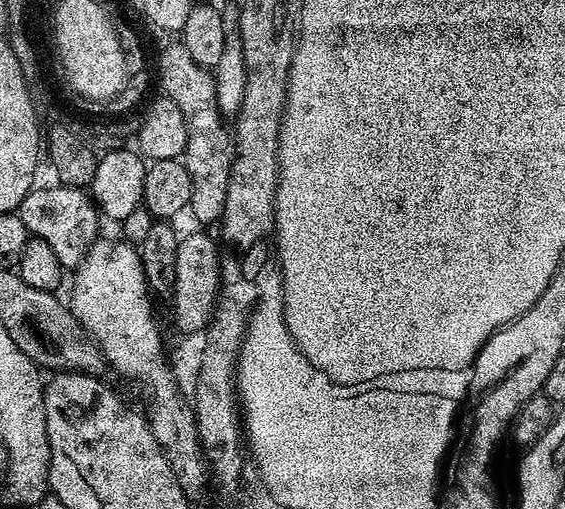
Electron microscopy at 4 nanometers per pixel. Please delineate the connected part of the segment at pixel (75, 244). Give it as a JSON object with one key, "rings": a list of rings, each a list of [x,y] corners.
{"rings":[[[57,187],[57,213],[51,213],[55,201],[54,193],[49,189],[34,188],[22,199],[17,214],[21,217],[22,224],[34,237],[47,241],[57,254],[65,269],[74,269],[82,263],[88,249],[98,238],[99,223],[101,224],[98,210],[90,196],[82,189],[75,187]]]}

